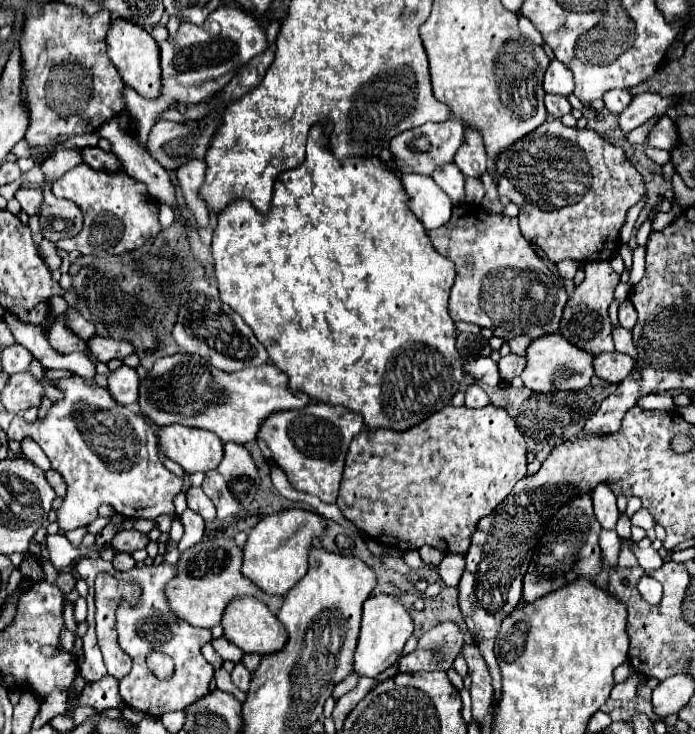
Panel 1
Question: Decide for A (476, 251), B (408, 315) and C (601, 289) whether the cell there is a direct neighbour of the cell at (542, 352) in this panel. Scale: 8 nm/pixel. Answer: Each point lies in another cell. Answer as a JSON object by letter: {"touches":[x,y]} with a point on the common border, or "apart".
{"A":{"touches":[544,335]},"B":"apart","C":{"touches":[574,344]}}

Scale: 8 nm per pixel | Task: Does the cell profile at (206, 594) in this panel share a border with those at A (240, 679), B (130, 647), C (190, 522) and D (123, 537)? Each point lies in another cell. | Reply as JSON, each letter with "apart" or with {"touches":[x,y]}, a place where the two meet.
{"A":"apart","B":{"touches":[172,610]},"C":{"touches":[192,546]},"D":"apart"}

